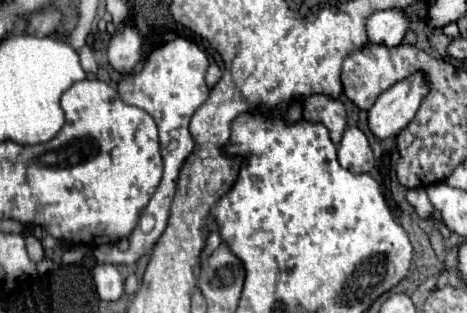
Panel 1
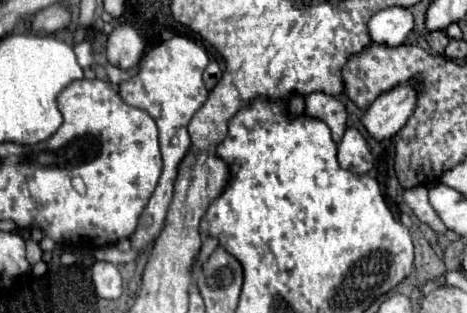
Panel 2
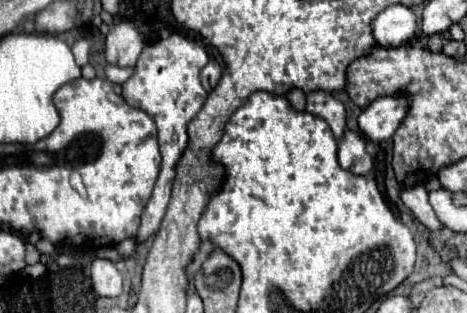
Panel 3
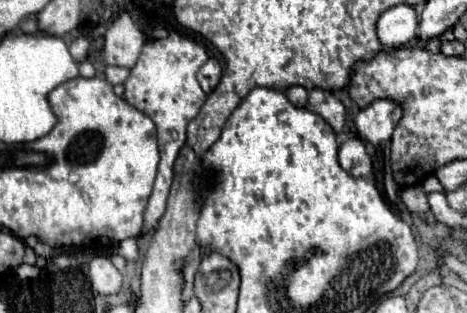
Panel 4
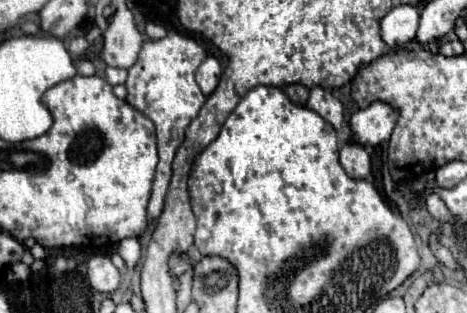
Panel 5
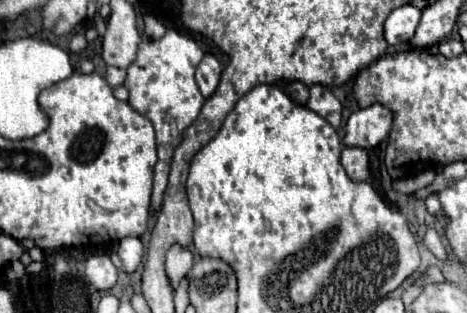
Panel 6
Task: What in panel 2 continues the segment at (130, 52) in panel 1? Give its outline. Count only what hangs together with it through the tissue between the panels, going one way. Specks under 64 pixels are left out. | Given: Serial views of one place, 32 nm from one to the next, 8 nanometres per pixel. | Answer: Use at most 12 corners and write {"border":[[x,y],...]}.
{"border":[[118,24],[106,56],[116,68],[136,66],[144,52],[140,34]]}

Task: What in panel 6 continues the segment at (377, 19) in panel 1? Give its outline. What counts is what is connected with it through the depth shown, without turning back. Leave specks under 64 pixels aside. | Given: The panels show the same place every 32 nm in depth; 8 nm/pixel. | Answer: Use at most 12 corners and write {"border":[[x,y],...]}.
{"border":[[412,4],[394,8],[384,20],[390,46],[410,42],[420,22]]}

